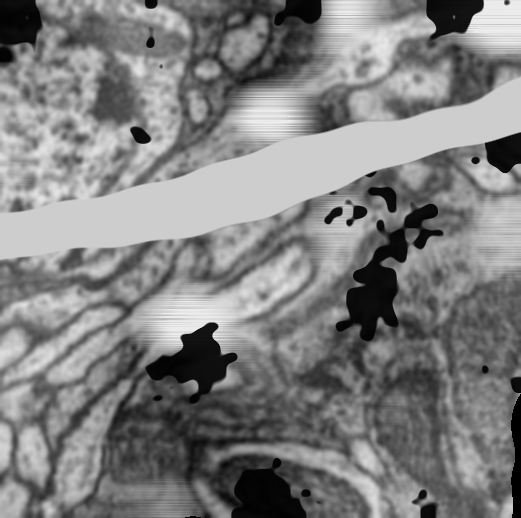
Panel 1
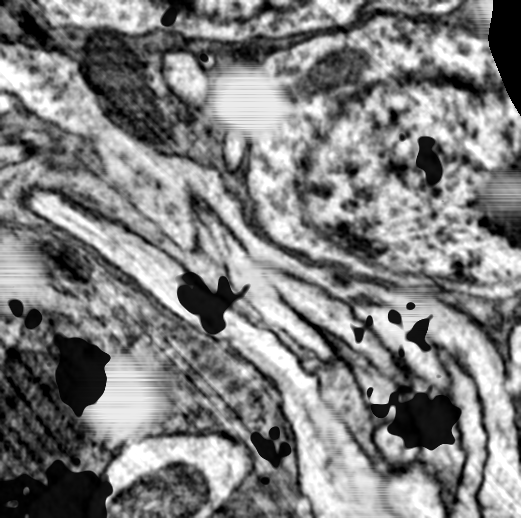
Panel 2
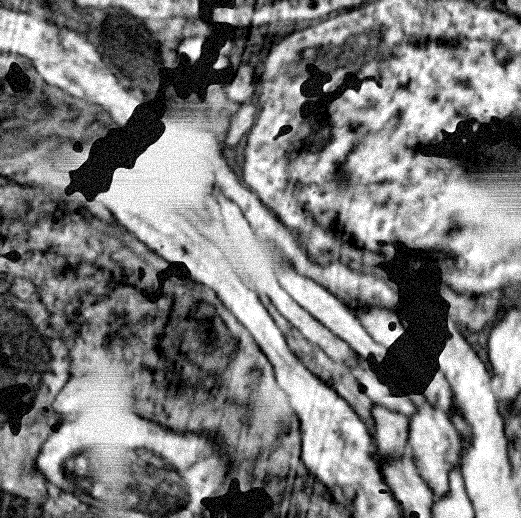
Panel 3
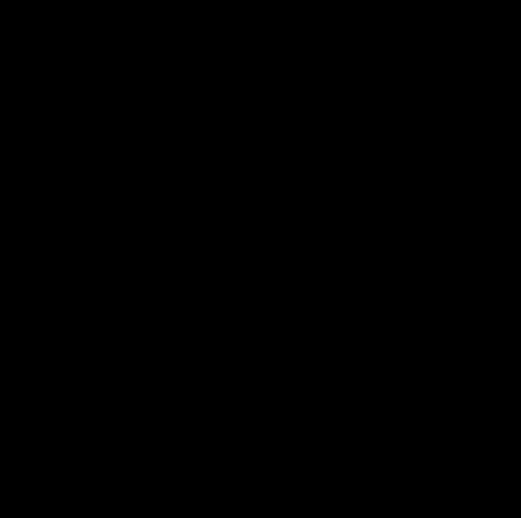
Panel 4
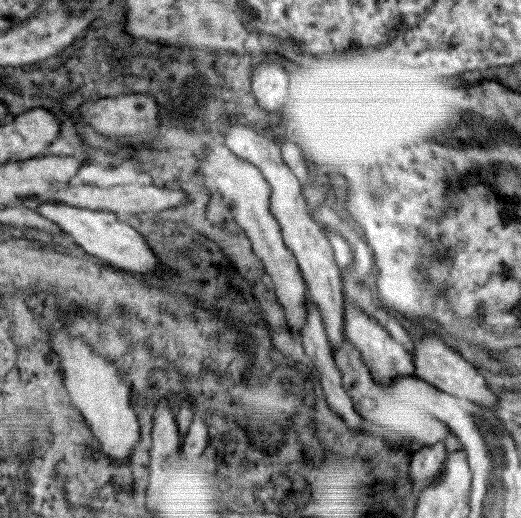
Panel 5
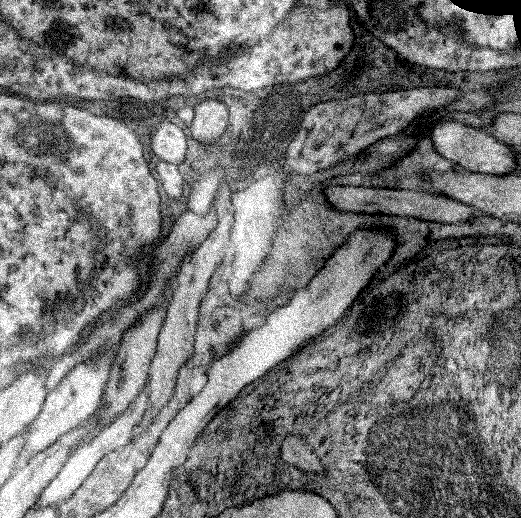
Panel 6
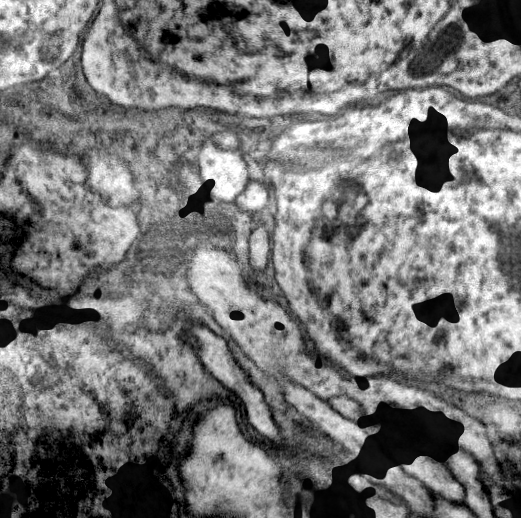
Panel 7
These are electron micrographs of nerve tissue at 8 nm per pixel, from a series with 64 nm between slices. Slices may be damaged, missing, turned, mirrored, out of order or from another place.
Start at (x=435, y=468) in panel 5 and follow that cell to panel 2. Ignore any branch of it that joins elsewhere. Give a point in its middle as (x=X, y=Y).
(x=398, y=449)

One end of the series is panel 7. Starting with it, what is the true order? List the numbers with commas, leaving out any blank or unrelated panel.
7, 1, 3, 2, 6, 5

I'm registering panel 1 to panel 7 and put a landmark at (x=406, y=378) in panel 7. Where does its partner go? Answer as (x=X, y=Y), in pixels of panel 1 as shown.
(x=52, y=285)

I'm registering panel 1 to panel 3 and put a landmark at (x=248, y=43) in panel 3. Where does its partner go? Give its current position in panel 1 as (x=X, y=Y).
(x=203, y=13)

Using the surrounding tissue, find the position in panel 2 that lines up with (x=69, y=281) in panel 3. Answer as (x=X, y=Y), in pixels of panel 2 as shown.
(x=102, y=329)

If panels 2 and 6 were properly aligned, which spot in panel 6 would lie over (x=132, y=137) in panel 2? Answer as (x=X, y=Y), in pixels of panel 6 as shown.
(x=261, y=183)

